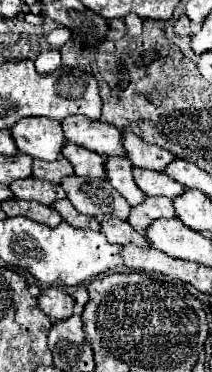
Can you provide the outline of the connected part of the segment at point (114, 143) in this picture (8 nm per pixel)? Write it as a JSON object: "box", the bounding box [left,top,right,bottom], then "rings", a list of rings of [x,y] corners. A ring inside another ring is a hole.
{"box":[62,115,124,157],"rings":[[[74,115],[62,121],[62,131],[66,133],[68,141],[80,147],[86,147],[94,153],[124,157],[124,149],[120,143],[122,131],[114,125],[108,125],[90,117]]]}

